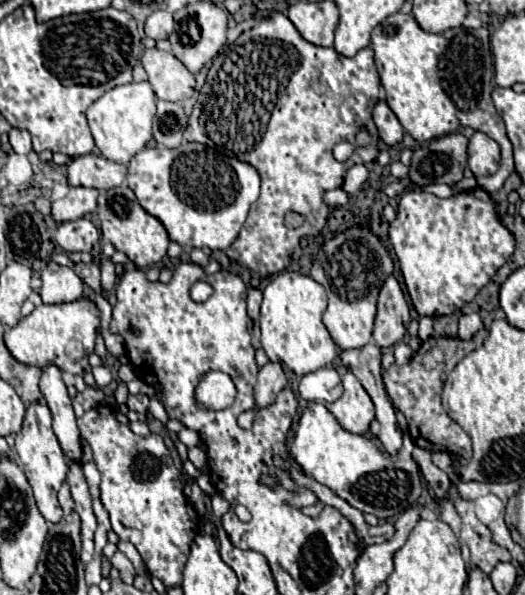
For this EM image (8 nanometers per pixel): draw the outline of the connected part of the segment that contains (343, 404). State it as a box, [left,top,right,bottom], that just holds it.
[328,371,374,435]

